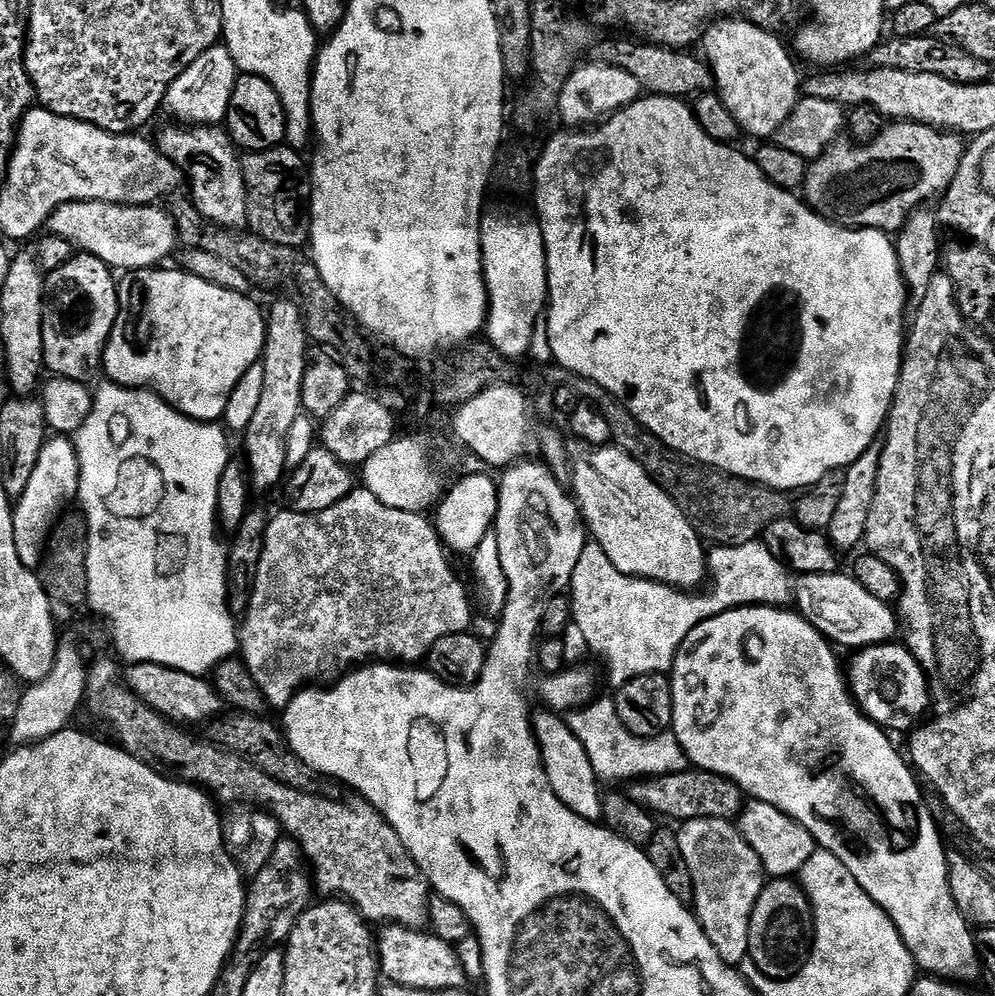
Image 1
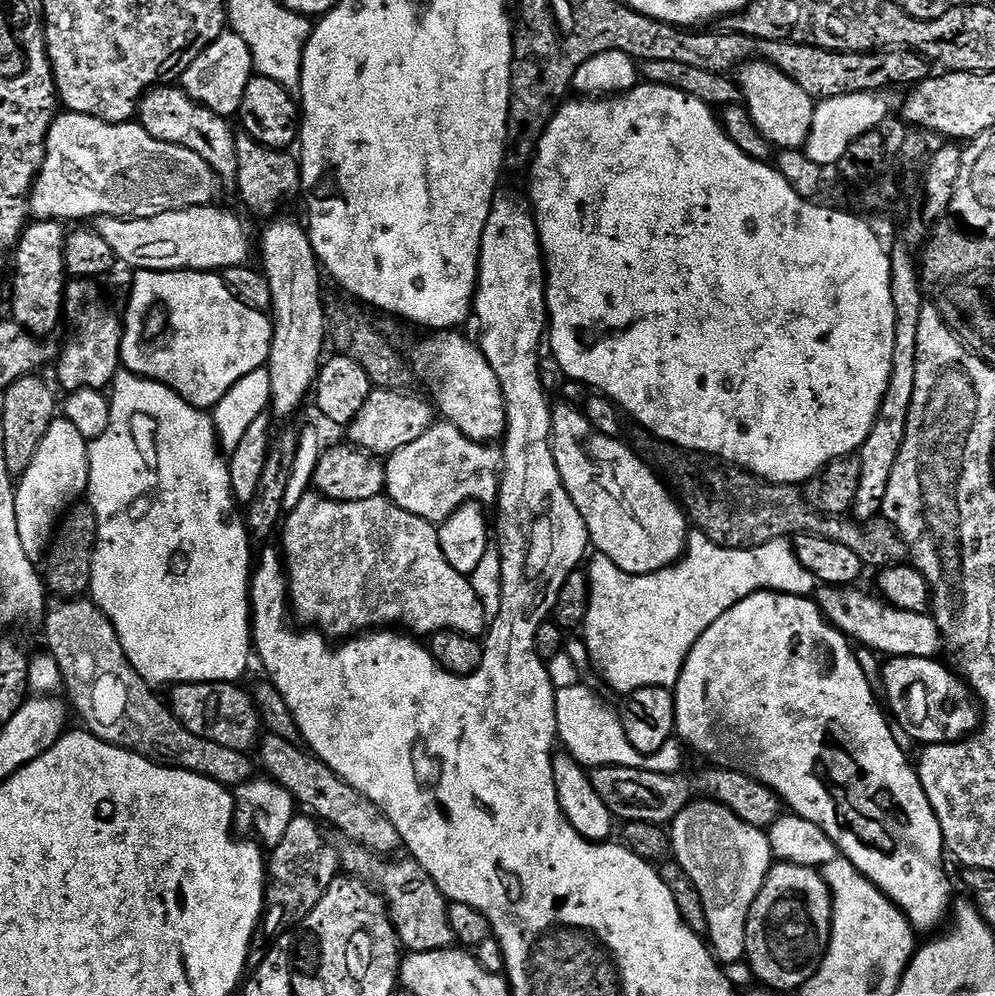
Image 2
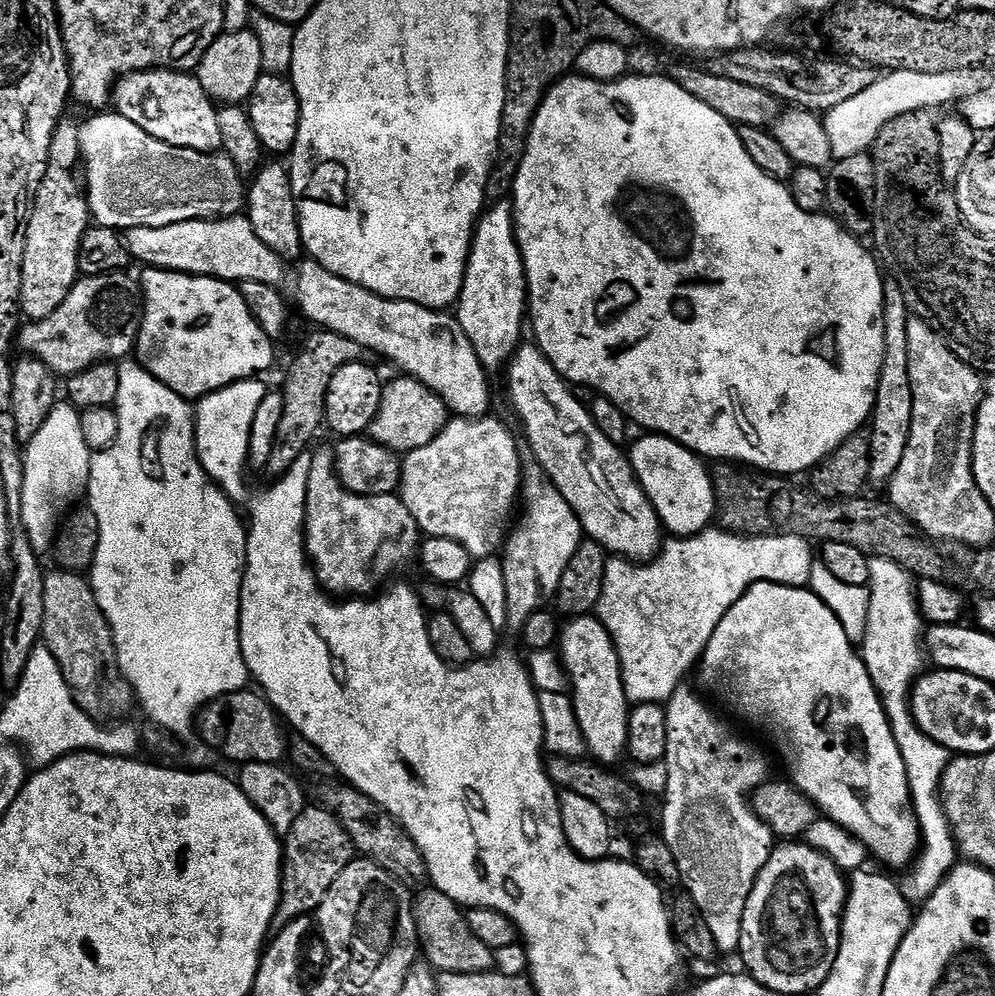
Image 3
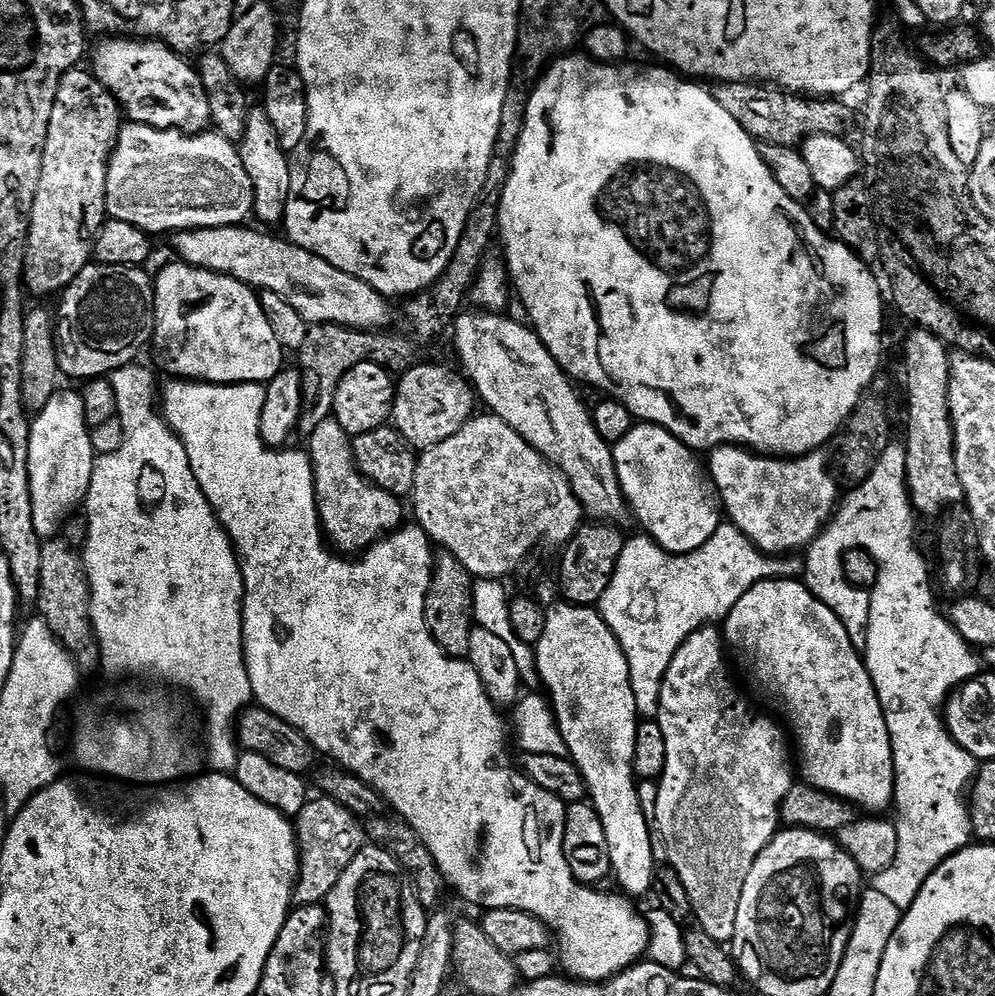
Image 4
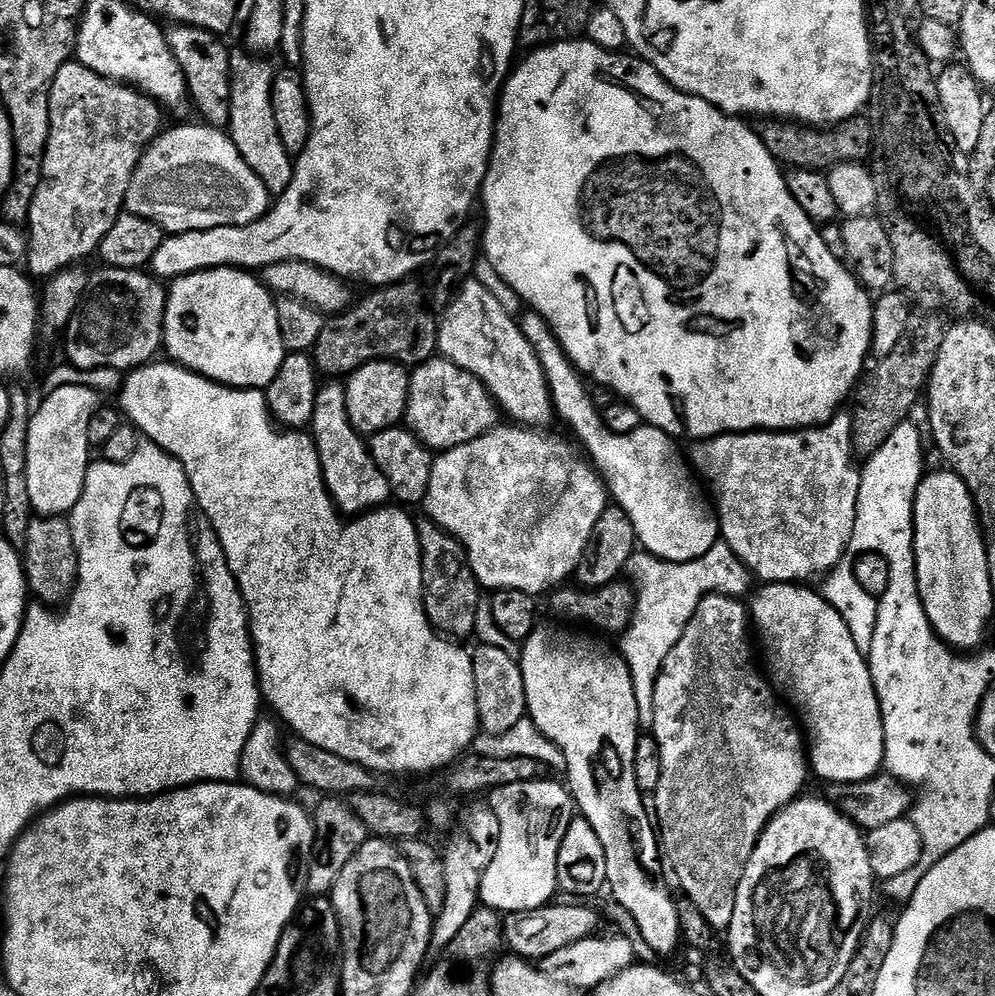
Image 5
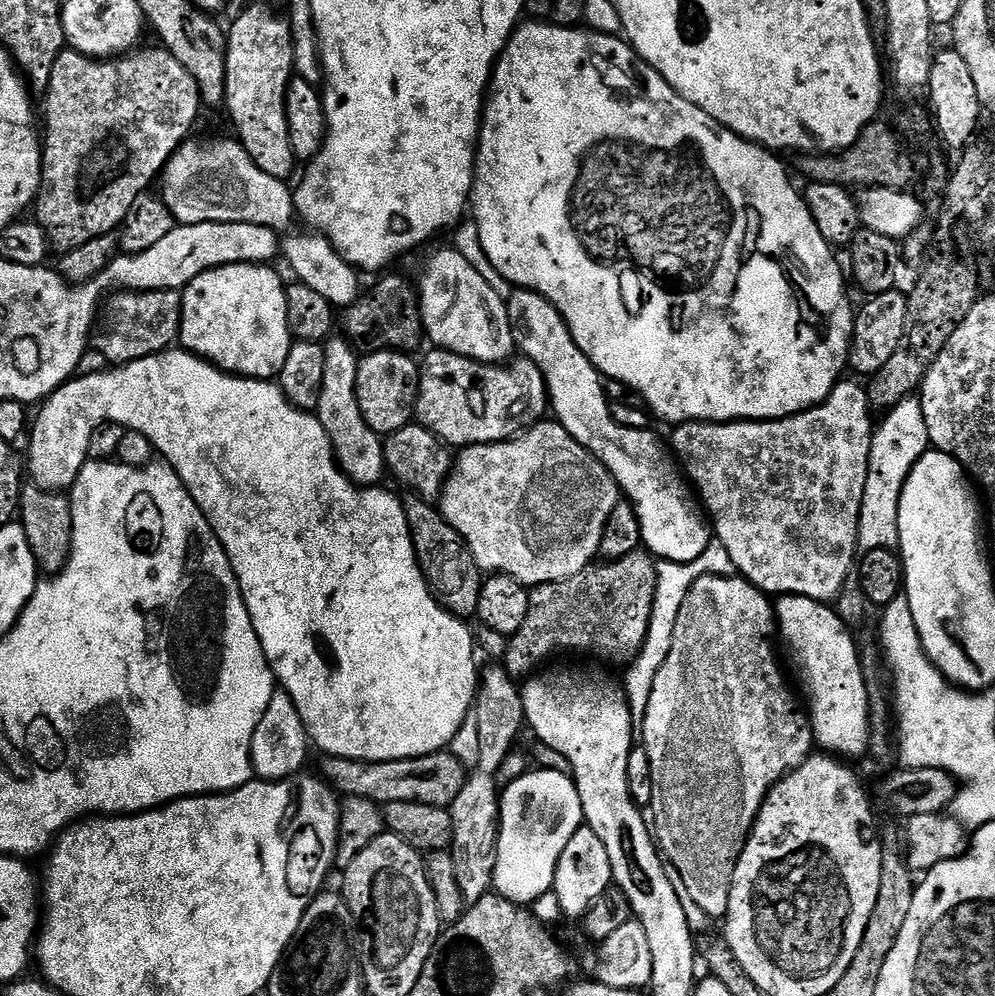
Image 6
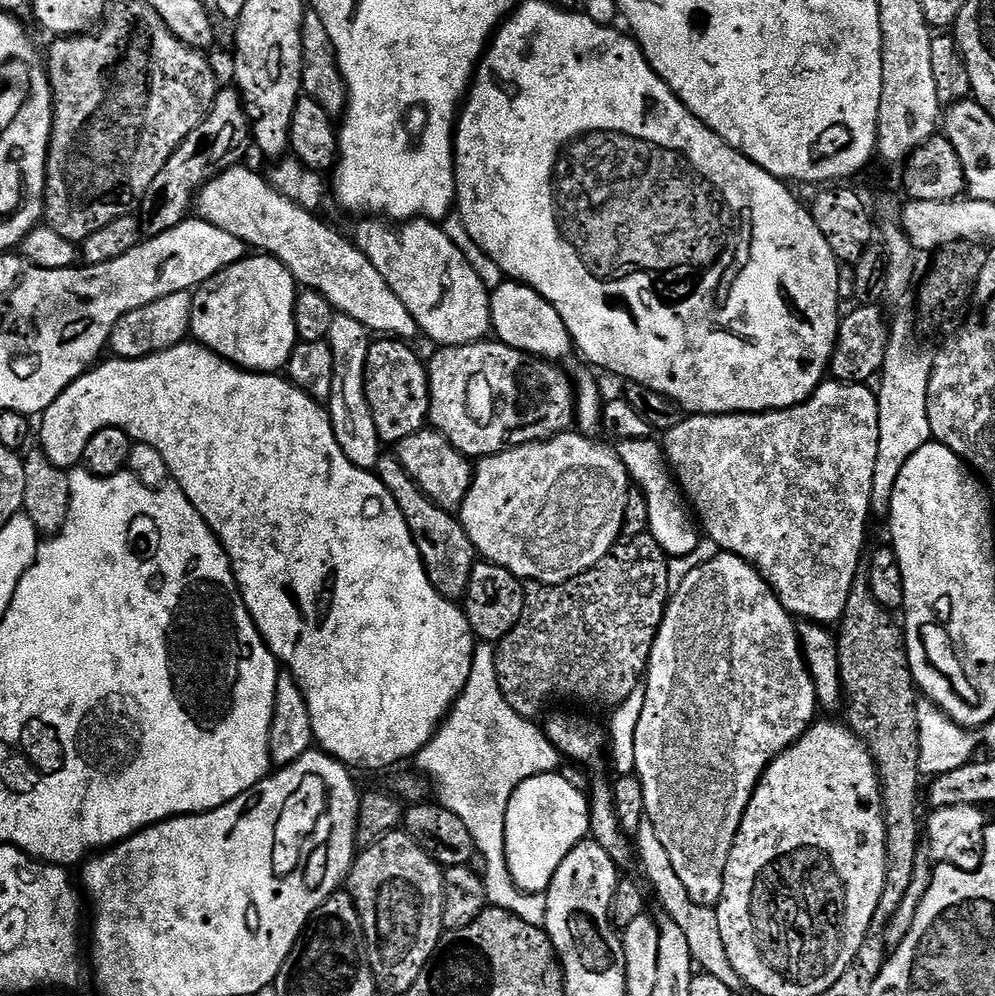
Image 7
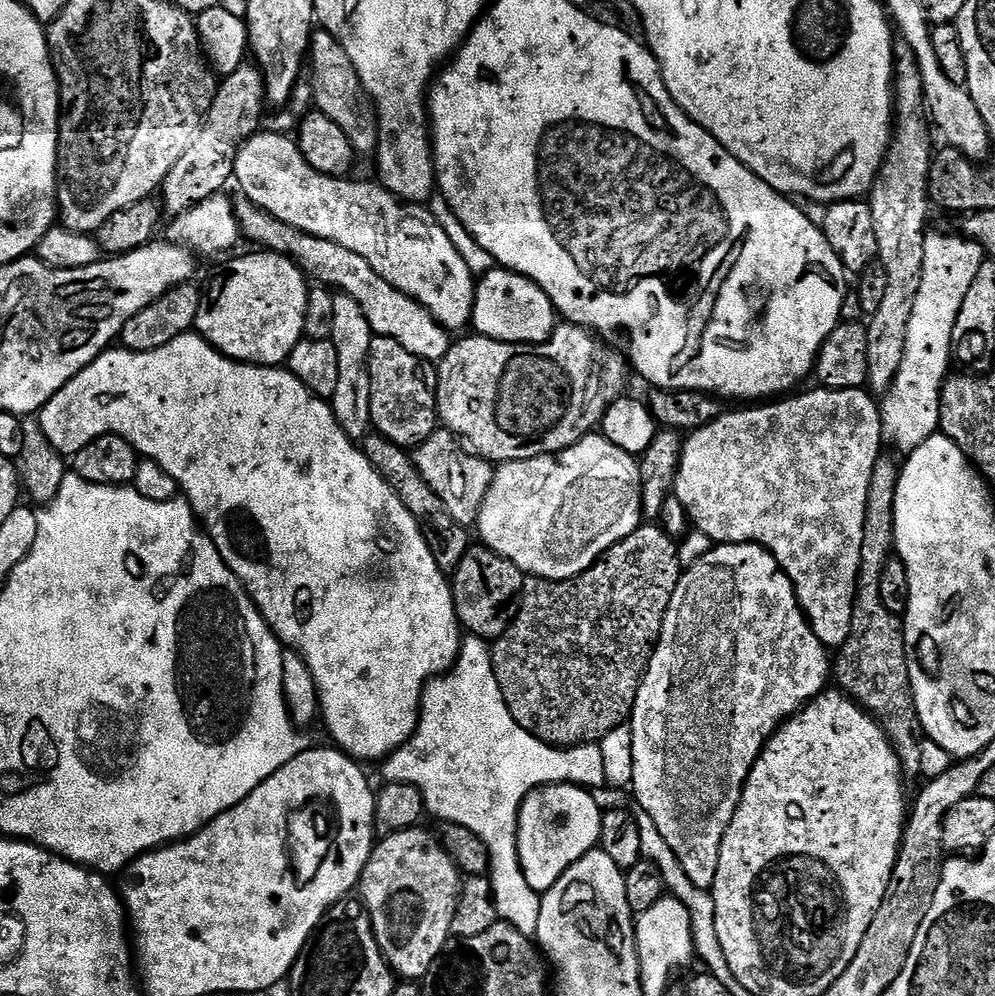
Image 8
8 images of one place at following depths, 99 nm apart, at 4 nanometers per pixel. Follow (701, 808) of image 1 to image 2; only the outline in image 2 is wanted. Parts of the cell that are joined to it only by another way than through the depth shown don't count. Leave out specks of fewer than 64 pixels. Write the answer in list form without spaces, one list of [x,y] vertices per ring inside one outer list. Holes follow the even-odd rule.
[[[606,766],[605,768],[591,769],[590,777],[594,786],[594,794],[606,802],[613,817],[617,821],[650,822],[661,826],[671,825],[678,814],[695,796],[716,801],[726,806],[742,822],[750,826],[767,830],[782,814],[782,801],[774,790],[770,790],[762,782],[746,772],[737,770],[732,766],[708,766],[705,772],[700,772],[693,778],[692,784],[684,774],[672,775],[670,773],[652,773],[649,769],[619,768]]]

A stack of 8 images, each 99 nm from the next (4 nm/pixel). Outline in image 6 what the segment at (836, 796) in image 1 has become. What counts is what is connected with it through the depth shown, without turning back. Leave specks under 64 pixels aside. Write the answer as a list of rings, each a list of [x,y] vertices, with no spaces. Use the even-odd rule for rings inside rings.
[[[781,596],[775,601],[774,611],[778,625],[779,639],[784,639],[788,647],[788,656],[794,667],[800,671],[800,680],[804,683],[805,701],[812,700],[810,723],[817,745],[825,753],[837,758],[860,756],[868,752],[868,682],[864,678],[864,665],[858,644],[852,641],[849,625],[844,622],[835,607],[825,601],[806,598],[805,596]]]

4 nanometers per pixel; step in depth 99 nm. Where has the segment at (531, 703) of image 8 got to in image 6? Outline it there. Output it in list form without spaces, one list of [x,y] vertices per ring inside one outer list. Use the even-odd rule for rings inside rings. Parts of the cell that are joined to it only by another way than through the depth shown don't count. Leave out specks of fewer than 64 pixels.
[[[637,550],[601,565],[601,568],[583,568],[565,580],[535,585],[529,591],[526,622],[522,622],[522,626],[507,641],[502,659],[502,667],[509,676],[531,677],[541,667],[539,664],[550,659],[555,652],[585,652],[588,656],[597,656],[600,660],[609,660],[610,663],[621,666],[627,665],[640,653],[654,606],[657,561],[647,551]]]

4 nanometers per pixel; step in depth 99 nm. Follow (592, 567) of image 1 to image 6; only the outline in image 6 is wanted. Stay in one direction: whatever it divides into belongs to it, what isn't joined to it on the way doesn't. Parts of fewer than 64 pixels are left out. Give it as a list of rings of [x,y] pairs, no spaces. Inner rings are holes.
[[[718,542],[708,545],[708,549],[694,562],[679,564],[673,560],[660,560],[656,566],[656,593],[654,606],[650,614],[650,626],[640,647],[640,653],[627,665],[628,677],[622,683],[622,691],[628,697],[628,709],[632,712],[633,725],[643,725],[646,706],[650,702],[650,690],[654,690],[654,678],[658,670],[662,670],[662,662],[666,662],[666,654],[670,654],[670,646],[674,646],[674,626],[678,622],[678,610],[682,610],[682,602],[686,602],[686,594],[690,586],[703,576],[730,576],[734,569],[730,562],[730,554],[726,554],[726,546]]]

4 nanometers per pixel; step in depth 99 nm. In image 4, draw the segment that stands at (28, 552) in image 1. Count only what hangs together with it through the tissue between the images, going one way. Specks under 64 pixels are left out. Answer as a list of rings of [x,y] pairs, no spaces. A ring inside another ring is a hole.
[[[61,390],[46,402],[46,410],[35,413],[30,434],[30,494],[34,530],[41,538],[61,535],[65,520],[86,500],[84,451],[90,448],[90,432],[82,414],[80,392]]]

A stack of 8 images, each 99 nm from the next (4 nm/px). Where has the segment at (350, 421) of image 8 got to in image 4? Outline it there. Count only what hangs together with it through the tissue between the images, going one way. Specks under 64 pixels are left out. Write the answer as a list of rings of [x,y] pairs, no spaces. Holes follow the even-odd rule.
[[[336,419],[322,422],[322,426],[307,437],[306,444],[312,460],[316,509],[320,511],[324,535],[337,553],[363,554],[405,523],[401,497],[392,496],[364,479],[354,462],[352,437],[338,426]]]

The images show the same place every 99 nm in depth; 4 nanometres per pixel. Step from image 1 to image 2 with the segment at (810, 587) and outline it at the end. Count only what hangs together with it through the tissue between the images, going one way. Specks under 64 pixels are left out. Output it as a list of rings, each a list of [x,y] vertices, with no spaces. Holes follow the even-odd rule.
[[[824,586],[819,589],[818,603],[832,627],[848,637],[857,645],[865,644],[868,648],[877,648],[885,652],[885,657],[894,656],[927,656],[939,657],[942,652],[940,628],[931,615],[922,612],[907,612],[891,606],[885,606],[875,595],[863,596],[856,590],[845,590],[835,586]]]

